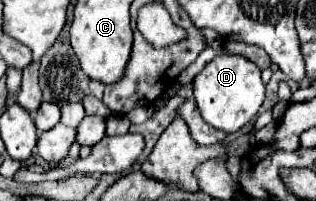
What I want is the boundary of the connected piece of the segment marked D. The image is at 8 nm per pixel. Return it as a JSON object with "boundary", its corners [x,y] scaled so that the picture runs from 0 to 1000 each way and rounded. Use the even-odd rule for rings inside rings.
{"boundary":[[[696,264],[614,383],[614,493],[633,572],[652,612],[715,662],[741,662],[772,632],[816,562],[835,502],[835,413],[823,393],[823,343],[772,274]]]}

